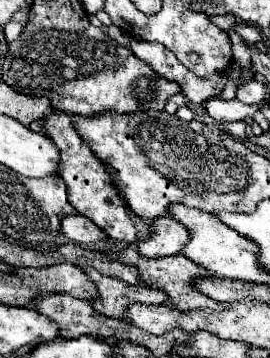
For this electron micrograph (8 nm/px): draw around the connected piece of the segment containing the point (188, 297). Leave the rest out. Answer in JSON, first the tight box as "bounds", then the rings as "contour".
{"bounds":[105,249,223,311],"contour":[[[123,249],[123,251],[117,251],[117,253],[105,253],[107,257],[113,257],[121,263],[127,263],[127,265],[133,265],[139,269],[139,277],[145,285],[149,287],[157,287],[157,289],[163,289],[167,295],[169,295],[169,303],[177,309],[183,309],[183,311],[189,311],[189,309],[223,309],[223,303],[217,303],[209,297],[205,297],[203,293],[195,291],[191,287],[191,279],[195,277],[207,277],[211,275],[209,271],[205,271],[203,267],[197,267],[193,261],[189,261],[185,255],[171,255],[171,257],[159,257],[159,259],[147,259],[147,257],[141,257],[135,249]]]}

